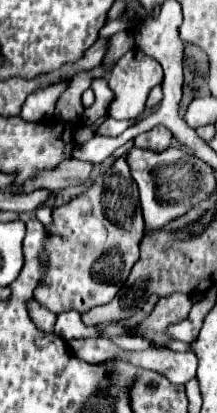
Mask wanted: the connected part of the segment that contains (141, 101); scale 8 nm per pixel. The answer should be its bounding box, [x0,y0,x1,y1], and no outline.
[109,48,163,120]

